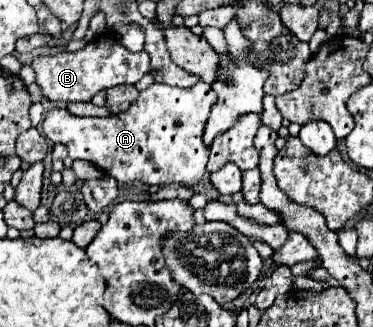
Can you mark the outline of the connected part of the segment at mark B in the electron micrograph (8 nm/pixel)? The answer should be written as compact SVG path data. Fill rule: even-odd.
M104 36L90 42L84 50L78 52L60 52L54 56L38 56L32 62L36 72L36 84L42 90L42 96L52 102L90 102L100 90L108 90L118 84L136 84L142 76L150 72L150 58L146 52L132 54L126 50L114 36Z

